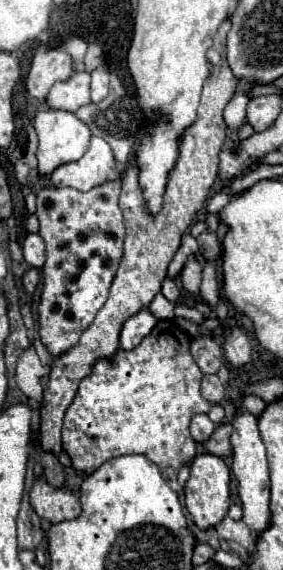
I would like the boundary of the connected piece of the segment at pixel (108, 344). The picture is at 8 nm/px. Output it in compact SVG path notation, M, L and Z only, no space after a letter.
M224 20L222 28L218 28L212 48L208 50L208 58L212 62L212 76L208 78L208 82L204 84L204 90L202 90L198 120L180 138L180 158L168 176L168 186L166 186L166 194L164 194L164 208L160 214L150 216L142 206L142 190L138 184L136 162L132 162L124 170L122 194L120 194L120 210L124 214L124 226L126 226L124 254L122 254L118 272L112 280L106 304L98 310L90 328L86 328L82 332L80 342L52 362L50 380L44 390L44 406L40 410L40 430L38 430L40 446L44 450L50 450L54 454L62 452L62 442L60 442L62 418L64 418L64 412L70 406L70 402L78 390L80 380L92 372L92 364L98 358L110 358L120 348L122 324L130 316L140 312L142 308L148 308L152 298L160 292L160 286L166 278L168 264L180 246L182 234L192 224L198 208L204 206L204 202L212 190L212 184L218 176L218 154L220 154L222 144L226 140L226 124L222 118L222 110L230 102L230 98L234 96L234 90L238 86L238 80L234 78L234 74L226 62L226 34L228 34L228 30L230 30L230 20Z

